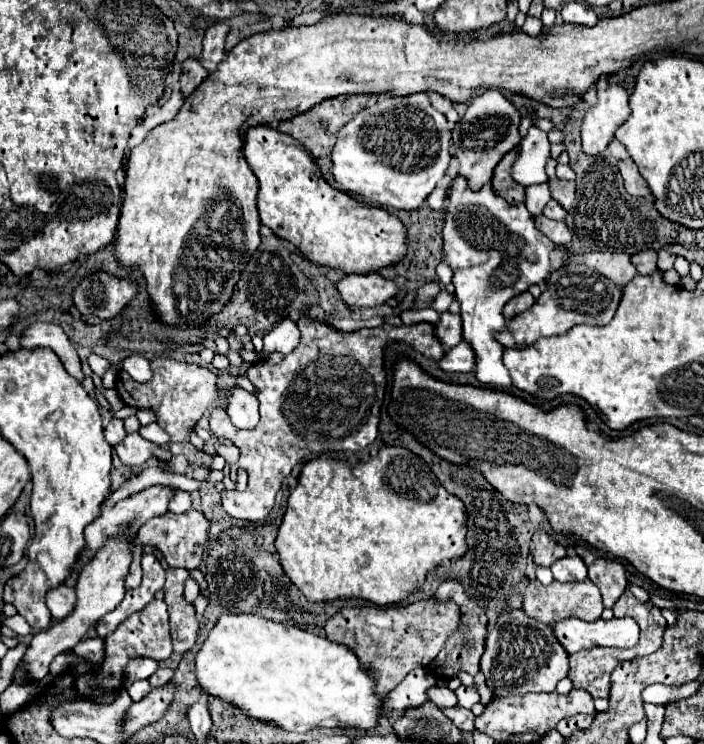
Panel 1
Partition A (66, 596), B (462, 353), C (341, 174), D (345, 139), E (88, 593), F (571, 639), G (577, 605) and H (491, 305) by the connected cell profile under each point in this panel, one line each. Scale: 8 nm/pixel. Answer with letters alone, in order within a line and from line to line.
A
B
C D
E
F
G
H

